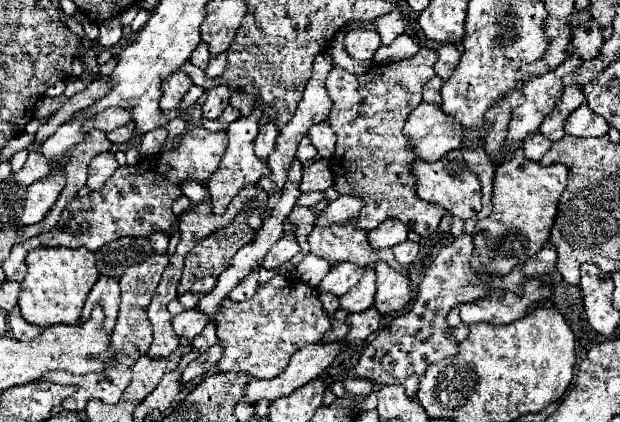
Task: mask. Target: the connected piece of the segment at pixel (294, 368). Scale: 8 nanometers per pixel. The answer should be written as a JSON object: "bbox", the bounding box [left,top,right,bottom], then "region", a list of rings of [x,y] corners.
{"bbox":[246,340,346,402],"region":[[[346,340],[334,342],[334,344],[312,344],[302,350],[298,350],[286,368],[276,378],[270,380],[252,380],[246,386],[246,398],[250,402],[258,402],[262,398],[276,400],[280,396],[292,394],[296,388],[308,384],[310,380],[318,378],[322,370],[326,370],[334,358],[340,354],[340,350],[346,346]]]}

